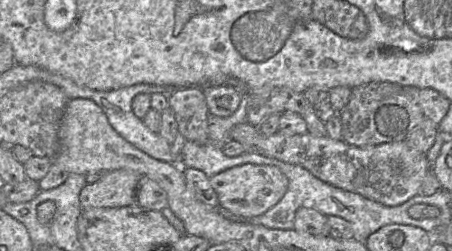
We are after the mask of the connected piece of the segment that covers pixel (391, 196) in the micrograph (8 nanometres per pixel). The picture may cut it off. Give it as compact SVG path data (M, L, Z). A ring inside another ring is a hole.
M275 132L256 139L256 150L266 157L304 167L318 179L335 187L360 194L386 206L397 206L419 194L431 166L424 153L410 148L405 141L357 147L329 136L318 137L306 132L290 135Z

